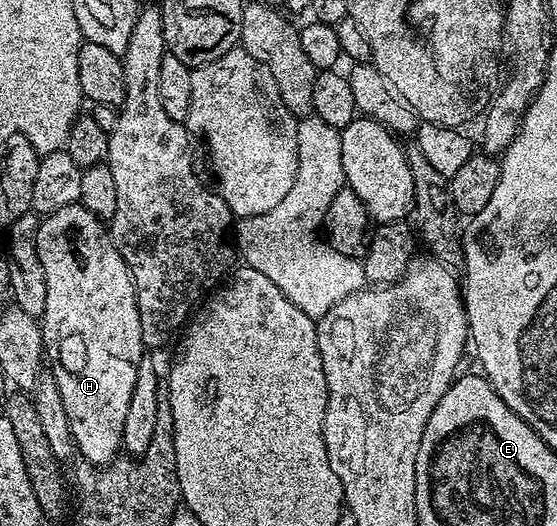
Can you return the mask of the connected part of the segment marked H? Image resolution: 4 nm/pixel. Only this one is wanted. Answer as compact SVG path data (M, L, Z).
M79 202L55 210L38 223L37 253L47 278L47 306L39 318L45 355L48 363L53 363L51 371L59 386L63 407L67 409L76 451L89 463L86 465L111 464L123 448L121 439L127 405L131 402L131 390L135 390L137 367L146 351L140 334L136 286L106 225Z

